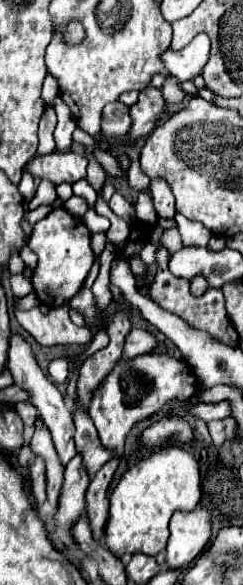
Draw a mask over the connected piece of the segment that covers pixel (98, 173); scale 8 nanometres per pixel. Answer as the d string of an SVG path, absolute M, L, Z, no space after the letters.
M91 156L91 160L89 160L89 168L87 168L87 176L89 176L89 182L97 188L97 192L101 192L101 186L103 186L103 180L105 180L105 170L93 160L93 156Z

